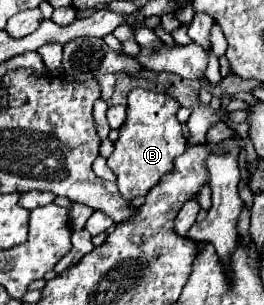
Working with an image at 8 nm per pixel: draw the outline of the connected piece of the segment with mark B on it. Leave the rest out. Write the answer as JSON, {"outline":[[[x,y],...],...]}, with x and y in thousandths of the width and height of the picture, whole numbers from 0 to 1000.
{"outline":[[[508,289],[485,308],[485,387],[477,407],[447,426],[455,446],[432,472],[424,511],[409,518],[409,544],[439,570],[439,603],[462,649],[500,656],[553,643],[621,570],[659,557],[659,525],[712,485],[682,400],[667,393],[674,354],[682,341],[629,308],[561,302],[538,289]]]}

